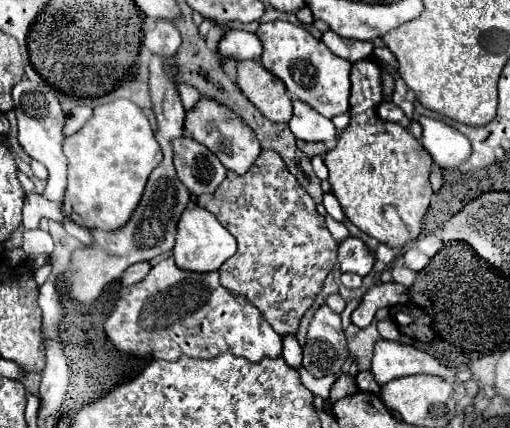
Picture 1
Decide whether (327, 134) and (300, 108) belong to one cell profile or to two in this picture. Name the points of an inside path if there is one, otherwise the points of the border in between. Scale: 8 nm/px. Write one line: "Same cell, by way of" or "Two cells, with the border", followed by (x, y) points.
Same cell, by way of (319, 133)

